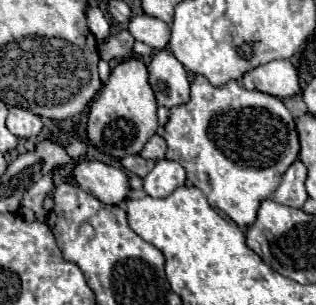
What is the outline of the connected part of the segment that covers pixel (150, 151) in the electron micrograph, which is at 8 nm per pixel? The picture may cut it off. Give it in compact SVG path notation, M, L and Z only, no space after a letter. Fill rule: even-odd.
M154 134L146 146L142 148L142 158L150 158L150 160L162 160L166 154L166 140L160 134Z

